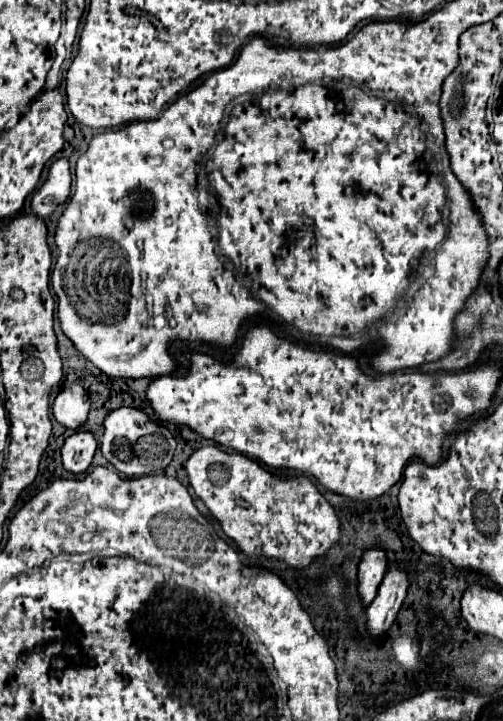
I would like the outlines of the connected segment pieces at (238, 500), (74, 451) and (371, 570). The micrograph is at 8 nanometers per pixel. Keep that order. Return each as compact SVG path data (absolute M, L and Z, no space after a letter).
M214 446L196 450L186 470L196 496L246 556L276 558L304 570L340 542L340 520L334 508L306 476L284 480L244 454L222 452Z
M74 432L62 446L62 464L70 474L84 474L92 464L96 440L90 432Z
M380 548L368 550L358 566L358 596L364 606L368 606L376 598L384 574L386 574L386 554Z

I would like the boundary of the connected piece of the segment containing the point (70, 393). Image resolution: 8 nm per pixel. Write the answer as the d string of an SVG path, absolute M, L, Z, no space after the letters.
M80 384L62 388L62 392L56 396L52 404L54 418L62 426L72 428L72 430L78 430L86 422L88 410L90 410L90 398Z

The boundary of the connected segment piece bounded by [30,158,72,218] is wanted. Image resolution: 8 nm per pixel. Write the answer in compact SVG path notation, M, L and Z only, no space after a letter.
M60 158L54 160L48 168L48 178L46 182L34 192L32 196L32 214L40 218L48 218L58 204L66 202L70 194L70 170L68 170L68 160Z

